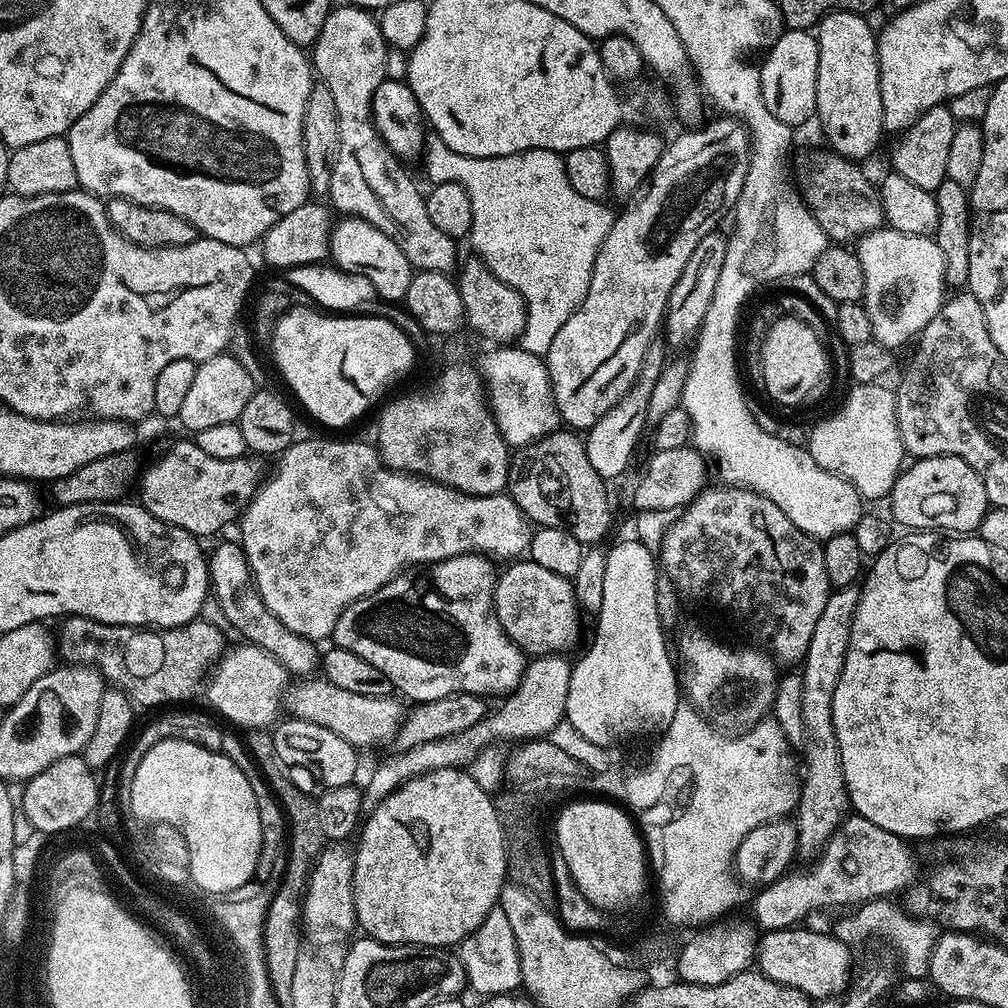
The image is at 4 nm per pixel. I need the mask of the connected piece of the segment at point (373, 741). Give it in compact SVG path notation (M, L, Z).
M316 678L305 679L297 688L295 685L287 697L287 707L293 708L295 719L326 726L326 730L338 734L338 738L346 738L346 742L350 742L357 750L380 748L390 742L392 744L400 735L400 729L406 723L406 713L395 695L350 694L350 690L341 690L329 680L312 679Z

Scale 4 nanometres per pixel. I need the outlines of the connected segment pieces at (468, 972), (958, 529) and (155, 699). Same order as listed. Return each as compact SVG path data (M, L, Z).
M500 907L490 910L482 923L458 945L458 959L464 967L464 978L469 989L473 988L480 998L515 993L521 987L520 954L510 918Z
M926 456L913 459L911 463L901 471L892 487L891 519L897 525L905 524L908 530L939 530L944 534L975 533L990 507L986 486L979 474L957 456Z
M70 616L60 628L58 652L72 666L96 669L113 689L119 689L133 705L144 708L172 706L175 700L188 696L188 687L202 671L211 667L222 652L222 637L218 630L201 618L181 628L153 630L147 626L103 624L85 616Z

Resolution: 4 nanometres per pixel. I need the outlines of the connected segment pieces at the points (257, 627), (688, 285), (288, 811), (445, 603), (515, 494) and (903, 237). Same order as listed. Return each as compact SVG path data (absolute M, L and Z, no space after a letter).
M235 539L222 541L213 552L210 552L208 578L211 595L221 606L222 613L226 614L226 618L230 620L230 625L233 626L236 634L244 635L241 637L247 643L256 644L274 658L278 658L290 674L296 675L297 672L300 678L304 678L315 673L312 672L315 668L317 671L317 645L313 641L294 634L294 630L286 630L286 626L282 626L282 622L278 622L278 618L274 618L274 614L270 614L270 610L262 602L262 598L256 593L256 585L252 582L244 552Z
M720 230L711 232L706 238L702 238L702 242L698 242L698 246L694 248L694 254L690 256L690 262L686 262L686 270L682 270L682 278L678 278L670 294L668 311L664 313L662 340L664 336L665 342L672 348L686 347L687 349L695 341L704 324L706 310L710 310L716 293L722 262L725 261L728 241L722 232Z
M269 758L262 764L262 771L268 781L268 787L272 789L275 797L284 809L287 831L290 839L287 841L287 864L284 876L280 880L277 890L272 895L269 909L266 910L264 926L264 950L265 964L270 978L270 986L276 1000L280 1003L290 1000L291 995L291 968L295 965L298 953L299 934L293 928L296 916L296 896L299 895L300 885L304 883L304 877L309 873L311 864L315 864L320 853L326 847L322 822L318 822L318 810L316 800L308 797L285 771L279 760Z
M476 554L471 556L455 556L450 560L440 560L437 564L431 565L425 571L428 573L425 576L418 577L417 580L412 577L412 574L396 576L391 583L382 586L374 594L354 602L344 611L342 618L338 618L338 622L334 626L331 635L334 639L335 647L354 650L354 654L358 654L358 658L366 658L366 662L372 663L377 670L382 670L382 674L386 674L386 678L392 683L393 689L401 697L409 696L410 699L416 700L414 702L441 700L459 692L469 692L475 696L487 697L489 695L488 692L502 692L501 694L504 694L509 690L516 689L524 674L526 656L525 653L521 652L518 645L502 630L502 626L498 622L496 610L492 606L492 596L496 592L497 573L495 571L492 572L492 568L488 564L491 563L488 563Z
M557 430L551 435L544 437L539 443L529 445L525 449L524 460L513 467L509 477L508 494L516 502L518 507L528 517L529 521L539 527L559 527L563 522L573 529L582 531L585 543L590 544L598 534L609 526L610 504L608 502L607 481L590 466L589 456L586 454L583 439L577 433L570 430Z
M889 226L877 227L861 237L858 244L856 253L866 274L866 290L862 303L872 319L873 339L893 350L899 350L903 344L911 345L924 327L942 310L946 301L944 284L948 280L948 270L942 250L931 236L906 234Z

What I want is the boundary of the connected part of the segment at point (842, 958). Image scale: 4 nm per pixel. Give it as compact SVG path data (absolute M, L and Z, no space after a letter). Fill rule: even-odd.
M807 926L765 931L756 945L755 967L766 979L790 986L804 993L813 1001L827 1000L841 993L848 985L848 974L852 968L849 945L841 942L835 934L811 932Z

